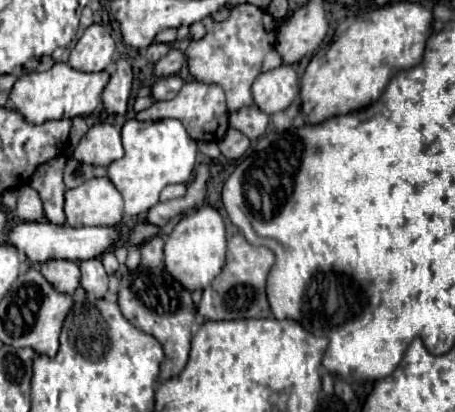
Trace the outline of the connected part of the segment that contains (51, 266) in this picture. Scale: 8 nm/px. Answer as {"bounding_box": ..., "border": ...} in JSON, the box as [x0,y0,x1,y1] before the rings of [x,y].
{"bounding_box":[40,260,80,294],"border":[[[48,260],[42,264],[40,272],[60,294],[74,294],[80,286],[80,268],[72,260]]]}

